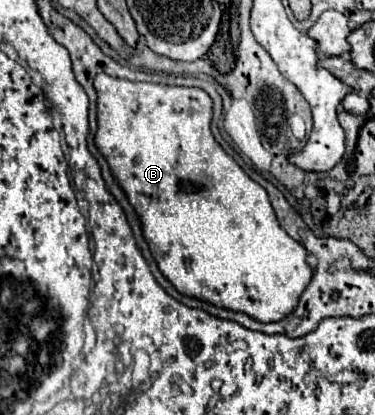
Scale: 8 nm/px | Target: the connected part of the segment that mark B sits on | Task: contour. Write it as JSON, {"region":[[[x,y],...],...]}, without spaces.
{"region":[[[107,73],[97,75],[95,79],[95,89],[97,89],[97,135],[95,135],[95,145],[99,147],[99,151],[105,155],[113,175],[117,177],[119,185],[123,187],[123,191],[127,193],[131,205],[135,207],[135,211],[139,213],[139,219],[143,223],[143,235],[149,243],[149,249],[153,253],[153,259],[157,261],[161,273],[173,283],[173,287],[181,293],[181,295],[189,295],[201,301],[209,301],[215,307],[221,309],[231,309],[231,311],[241,311],[249,317],[253,317],[255,321],[261,323],[273,323],[273,321],[281,321],[283,317],[287,317],[289,313],[293,313],[297,309],[299,297],[301,293],[307,289],[307,285],[313,279],[313,267],[307,263],[307,249],[295,241],[293,237],[289,237],[285,233],[285,229],[279,225],[275,211],[271,207],[269,195],[267,191],[255,183],[237,163],[231,155],[227,155],[223,151],[223,147],[215,141],[213,133],[211,133],[211,117],[213,117],[213,101],[211,97],[197,87],[175,87],[175,85],[157,85],[157,83],[135,83],[135,81],[127,81],[127,79],[119,79],[119,77],[111,77]]]}

